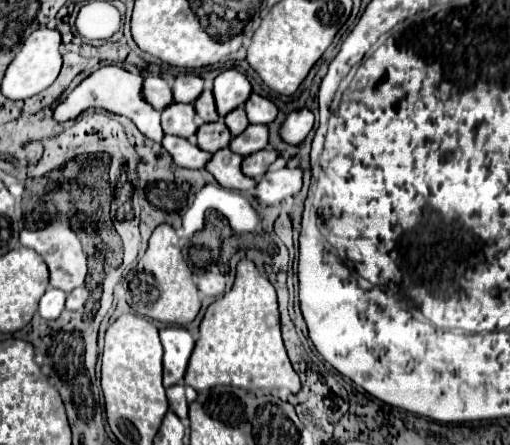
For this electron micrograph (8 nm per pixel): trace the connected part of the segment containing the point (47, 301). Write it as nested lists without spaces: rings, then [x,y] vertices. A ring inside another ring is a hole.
[[[47,289],[39,303],[39,315],[43,319],[57,319],[61,315],[61,311],[65,309],[65,299],[67,299],[67,295],[63,291]]]

